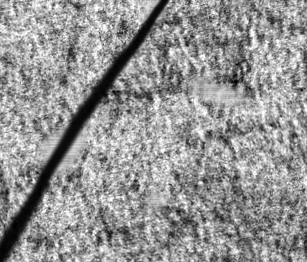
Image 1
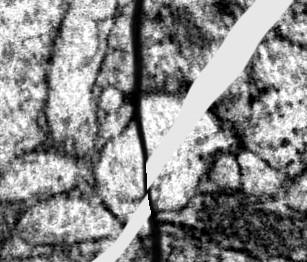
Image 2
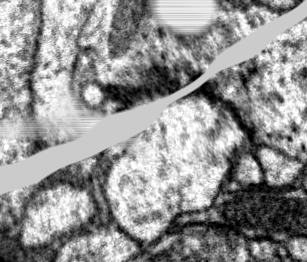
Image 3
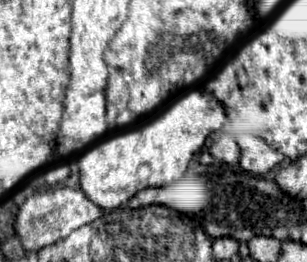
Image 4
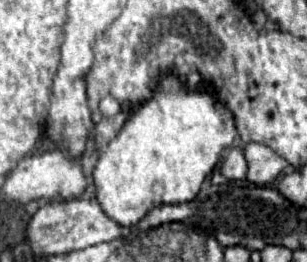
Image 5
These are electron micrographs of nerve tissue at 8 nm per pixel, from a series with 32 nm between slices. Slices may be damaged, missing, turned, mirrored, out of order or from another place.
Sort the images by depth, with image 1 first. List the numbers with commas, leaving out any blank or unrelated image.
1, 2, 3, 4, 5

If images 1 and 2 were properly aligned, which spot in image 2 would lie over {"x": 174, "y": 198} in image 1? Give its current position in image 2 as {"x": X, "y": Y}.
{"x": 180, "y": 213}

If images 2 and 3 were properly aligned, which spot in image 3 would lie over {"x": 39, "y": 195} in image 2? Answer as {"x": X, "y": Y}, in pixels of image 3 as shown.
{"x": 61, "y": 237}

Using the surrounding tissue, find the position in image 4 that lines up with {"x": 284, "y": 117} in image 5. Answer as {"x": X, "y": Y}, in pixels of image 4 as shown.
{"x": 279, "y": 110}

